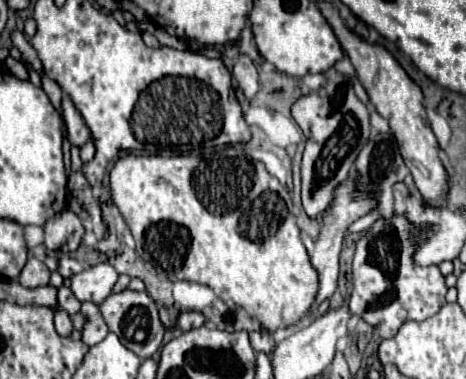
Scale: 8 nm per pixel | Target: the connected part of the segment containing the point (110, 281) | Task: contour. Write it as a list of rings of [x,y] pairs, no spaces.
[[[95,264],[71,278],[71,290],[79,302],[89,300],[101,304],[111,294],[117,276],[111,264]]]

